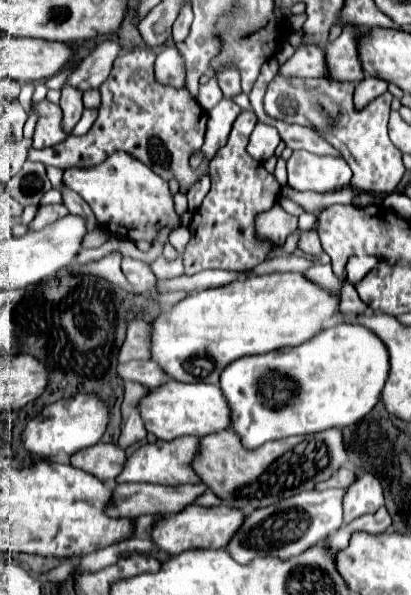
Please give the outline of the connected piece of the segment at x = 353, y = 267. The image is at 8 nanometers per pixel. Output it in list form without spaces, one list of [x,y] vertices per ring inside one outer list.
[[[367,256],[367,258],[349,258],[349,262],[347,262],[347,282],[349,284],[357,284],[369,270],[373,270],[375,266],[377,266],[377,262],[379,262],[379,258],[371,258],[371,256]]]

